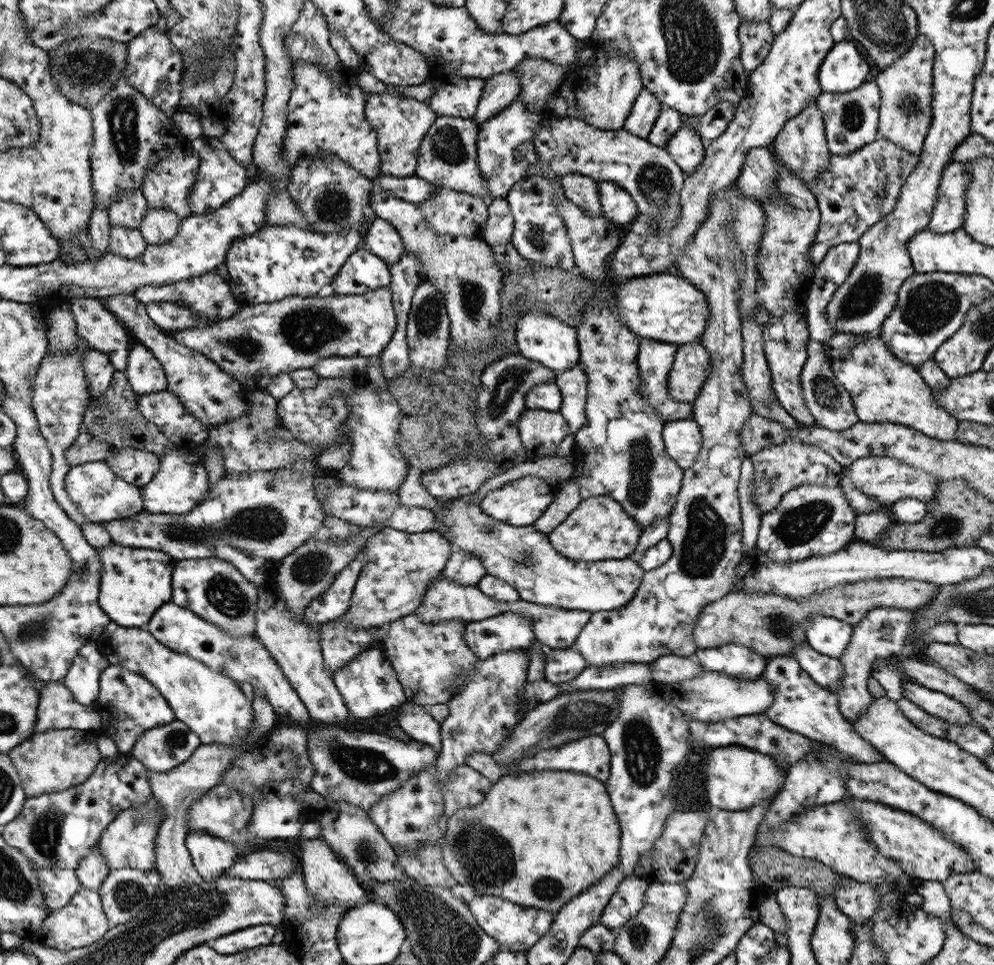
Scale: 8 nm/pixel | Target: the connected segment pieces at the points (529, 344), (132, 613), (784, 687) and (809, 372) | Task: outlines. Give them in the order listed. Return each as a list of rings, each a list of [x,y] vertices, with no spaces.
[[[528,310],[520,314],[520,320],[516,324],[515,339],[518,352],[522,356],[535,360],[547,366],[555,373],[562,374],[570,370],[575,364],[580,363],[580,349],[577,341],[577,328],[560,322],[558,318],[538,312],[538,310]]]
[[[114,542],[97,551],[102,552],[102,608],[106,608],[112,622],[126,628],[144,627],[162,606],[171,602],[177,560],[169,553]]]
[[[778,654],[765,658],[767,667],[763,675],[774,687],[775,692],[773,703],[764,712],[766,718],[817,743],[830,745],[832,749],[852,757],[858,763],[870,764],[884,761],[883,755],[861,738],[854,731],[853,724],[840,715],[838,693],[832,693],[816,684],[810,675],[802,670],[800,663],[792,654]]]
[[[808,339],[806,343],[807,361],[803,366],[801,374],[801,388],[805,405],[812,413],[815,425],[828,430],[846,430],[859,421],[858,415],[850,396],[839,380],[836,380],[831,361],[823,353],[823,343],[817,340]]]

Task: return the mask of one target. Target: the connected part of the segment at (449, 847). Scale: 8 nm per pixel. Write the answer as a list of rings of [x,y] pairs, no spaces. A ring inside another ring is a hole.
[[[526,772],[526,774],[505,774],[500,777],[496,784],[492,785],[488,795],[476,806],[463,808],[456,811],[448,820],[446,834],[443,836],[441,862],[450,872],[451,880],[454,883],[469,884],[478,890],[480,894],[497,896],[509,900],[514,904],[525,907],[538,908],[550,912],[557,912],[570,902],[575,896],[596,884],[603,876],[606,876],[619,862],[619,850],[621,845],[620,826],[618,818],[612,810],[608,792],[600,780],[594,780],[592,776],[578,774],[578,772]]]

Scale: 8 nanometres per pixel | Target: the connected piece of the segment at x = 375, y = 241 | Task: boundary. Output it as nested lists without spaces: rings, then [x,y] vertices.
[[[378,217],[366,232],[363,248],[372,252],[378,259],[382,259],[388,266],[397,264],[398,260],[406,253],[404,242],[400,239],[398,231],[390,222]]]

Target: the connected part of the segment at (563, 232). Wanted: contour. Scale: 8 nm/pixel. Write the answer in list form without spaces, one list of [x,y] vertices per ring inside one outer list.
[[[528,175],[512,185],[505,199],[513,214],[513,248],[524,259],[539,263],[542,267],[572,271],[575,270],[575,260],[571,239],[558,212],[555,194],[559,194],[559,186],[543,176]]]

